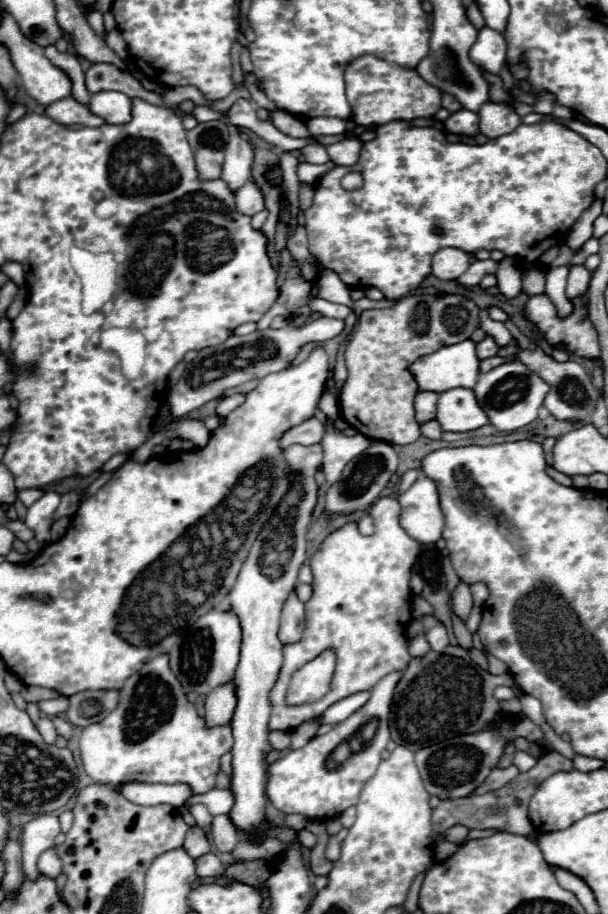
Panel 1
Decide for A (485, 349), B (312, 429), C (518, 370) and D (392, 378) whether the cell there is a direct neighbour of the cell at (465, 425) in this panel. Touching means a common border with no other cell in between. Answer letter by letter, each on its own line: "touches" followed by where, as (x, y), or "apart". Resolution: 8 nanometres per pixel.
A: apart
B: apart
C: touches (480, 406)
D: apart

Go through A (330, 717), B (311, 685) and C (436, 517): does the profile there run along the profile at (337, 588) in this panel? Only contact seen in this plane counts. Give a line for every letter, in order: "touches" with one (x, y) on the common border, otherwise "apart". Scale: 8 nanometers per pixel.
A: touches (341, 699)
B: touches (303, 667)
C: touches (402, 526)

